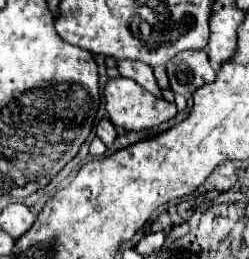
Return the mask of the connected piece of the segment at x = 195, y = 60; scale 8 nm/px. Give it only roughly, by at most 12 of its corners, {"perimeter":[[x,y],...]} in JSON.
{"perimeter":[[204,50],[168,60],[172,92],[188,100],[196,88],[216,78]]}

